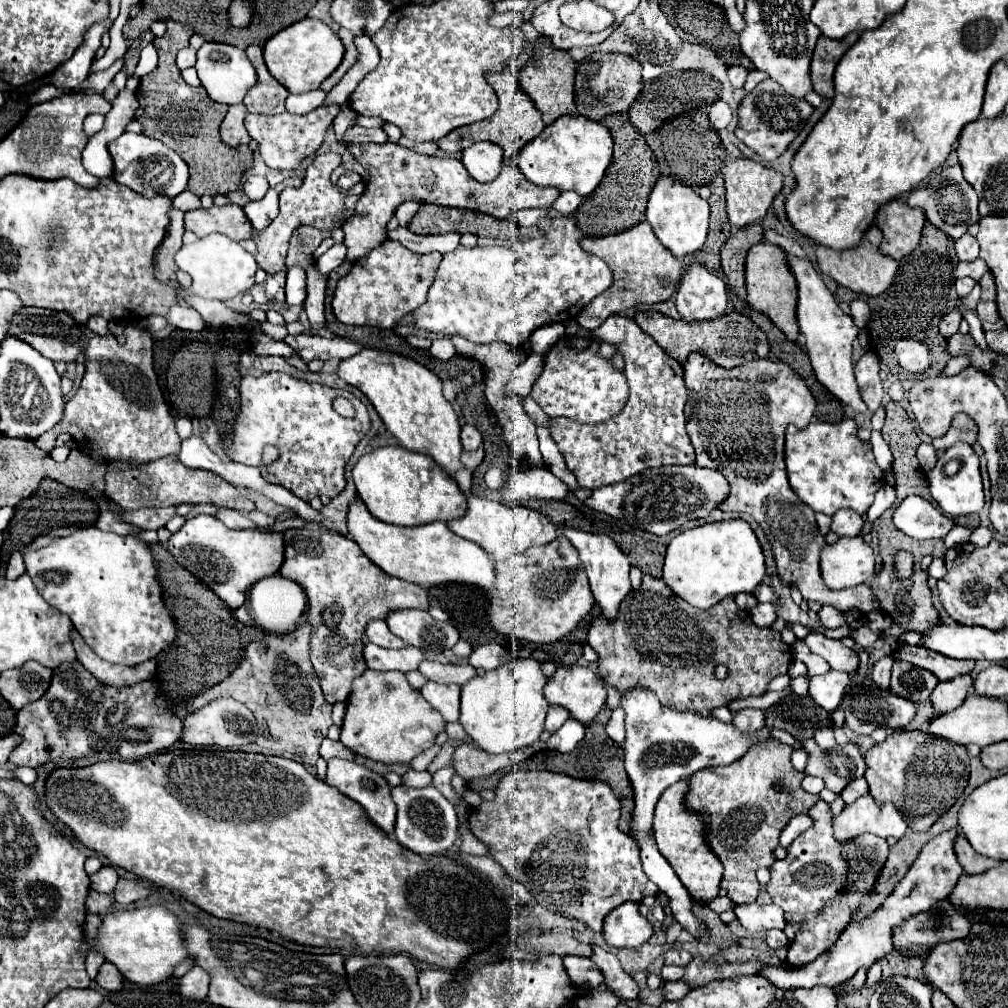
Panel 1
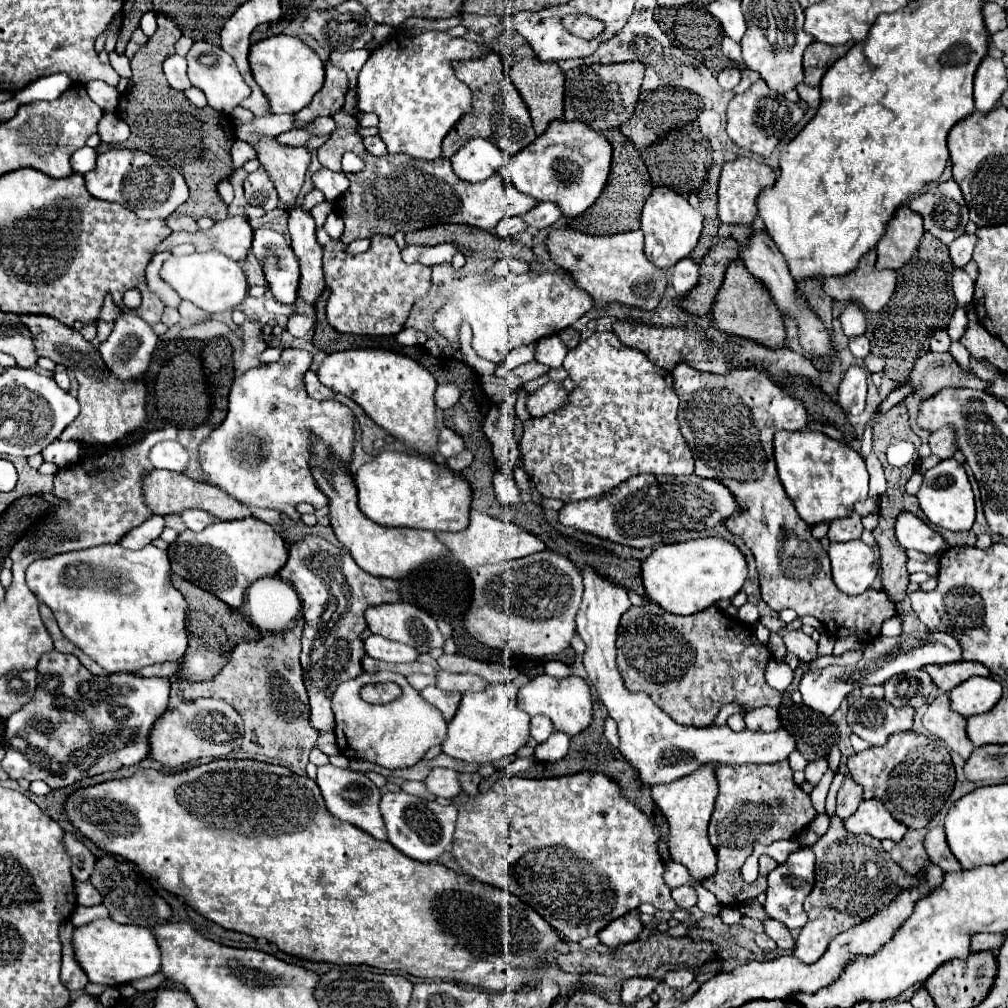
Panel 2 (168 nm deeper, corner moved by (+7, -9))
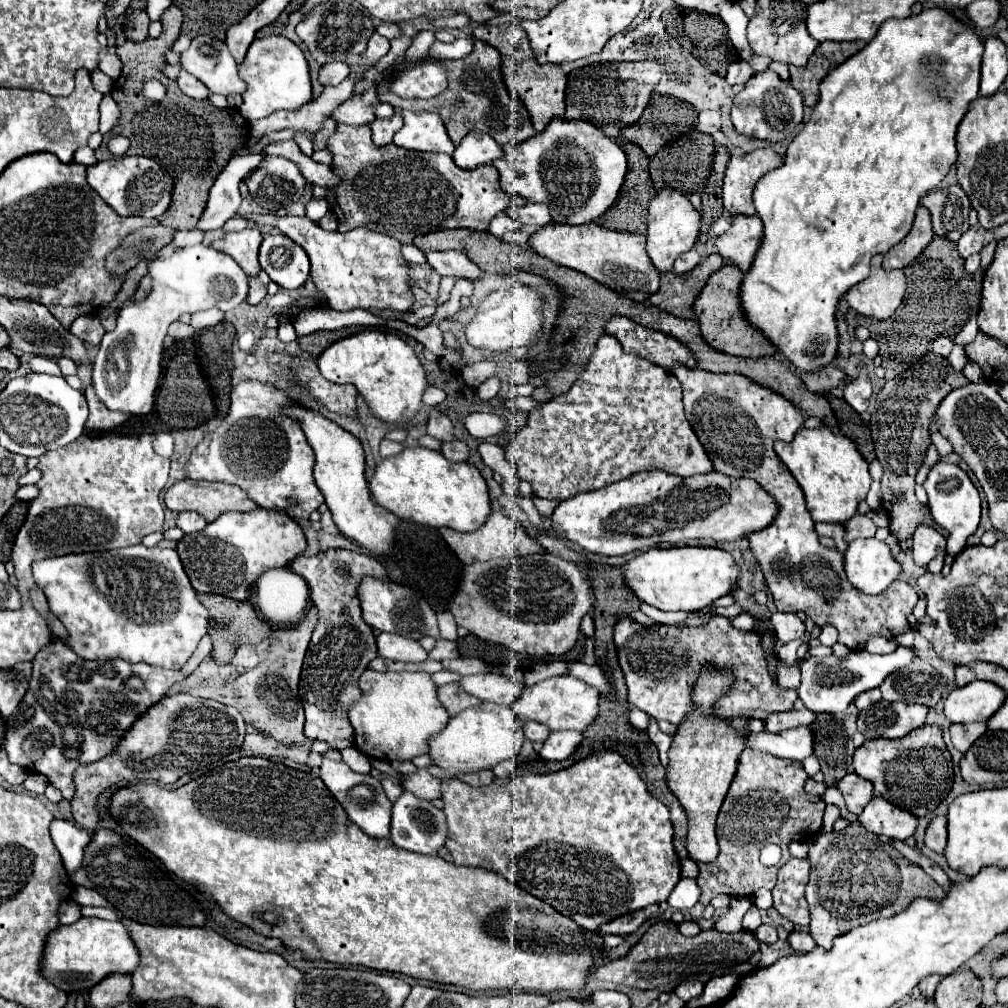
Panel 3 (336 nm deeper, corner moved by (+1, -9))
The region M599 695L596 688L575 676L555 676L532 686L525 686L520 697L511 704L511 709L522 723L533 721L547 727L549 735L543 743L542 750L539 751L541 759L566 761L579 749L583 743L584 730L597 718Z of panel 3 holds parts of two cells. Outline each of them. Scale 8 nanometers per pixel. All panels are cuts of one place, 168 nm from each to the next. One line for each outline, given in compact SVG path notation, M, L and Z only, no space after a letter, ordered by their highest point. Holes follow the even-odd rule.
M555 676L532 686L525 686L520 697L511 704L511 709L522 723L539 722L547 727L548 731L573 730L584 733L584 730L597 718L599 695L596 688L575 676Z
M573 730L549 731L539 755L545 761L566 761L579 749L583 739L583 733Z

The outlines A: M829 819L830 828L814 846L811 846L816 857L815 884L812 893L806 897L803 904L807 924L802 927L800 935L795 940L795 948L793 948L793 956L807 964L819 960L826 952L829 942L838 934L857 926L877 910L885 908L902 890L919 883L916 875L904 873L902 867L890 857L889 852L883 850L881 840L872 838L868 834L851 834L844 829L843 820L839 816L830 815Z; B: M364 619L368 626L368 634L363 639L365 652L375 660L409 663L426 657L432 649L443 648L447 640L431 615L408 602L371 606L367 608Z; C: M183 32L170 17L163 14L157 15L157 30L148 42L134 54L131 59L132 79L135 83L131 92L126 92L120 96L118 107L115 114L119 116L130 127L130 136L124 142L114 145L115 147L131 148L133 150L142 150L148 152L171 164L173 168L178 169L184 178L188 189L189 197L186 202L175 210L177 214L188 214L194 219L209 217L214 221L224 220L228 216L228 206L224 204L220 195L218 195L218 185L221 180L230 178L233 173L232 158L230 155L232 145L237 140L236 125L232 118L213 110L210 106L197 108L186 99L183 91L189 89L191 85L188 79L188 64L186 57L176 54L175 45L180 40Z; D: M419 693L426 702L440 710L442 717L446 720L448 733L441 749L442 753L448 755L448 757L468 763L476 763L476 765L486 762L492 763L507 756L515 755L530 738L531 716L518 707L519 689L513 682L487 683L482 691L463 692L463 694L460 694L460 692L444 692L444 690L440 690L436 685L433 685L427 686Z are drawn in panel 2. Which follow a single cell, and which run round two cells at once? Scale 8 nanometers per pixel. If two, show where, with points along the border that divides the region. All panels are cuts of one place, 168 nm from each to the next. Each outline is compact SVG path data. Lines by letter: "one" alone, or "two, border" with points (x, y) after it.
A: one
B: two, border (368, 633), (383, 635), (389, 639), (407, 643), (416, 650), (420, 657)
C: two, border (175, 53), (171, 54), (162, 63), (162, 70), (168, 83), (173, 88), (182, 91)
D: two, border (462, 694), (457, 709), (449, 723)

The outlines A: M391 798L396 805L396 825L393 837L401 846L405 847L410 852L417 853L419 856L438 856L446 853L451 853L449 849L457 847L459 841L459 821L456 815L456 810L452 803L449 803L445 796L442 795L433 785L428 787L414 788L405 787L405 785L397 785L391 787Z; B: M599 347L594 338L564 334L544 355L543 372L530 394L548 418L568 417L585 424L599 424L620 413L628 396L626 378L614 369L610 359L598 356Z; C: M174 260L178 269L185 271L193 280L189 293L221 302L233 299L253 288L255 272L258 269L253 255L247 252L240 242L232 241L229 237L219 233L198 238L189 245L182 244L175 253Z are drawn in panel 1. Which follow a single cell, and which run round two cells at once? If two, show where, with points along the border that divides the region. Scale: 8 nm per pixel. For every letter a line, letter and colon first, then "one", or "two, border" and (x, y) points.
A: one
B: one
C: one

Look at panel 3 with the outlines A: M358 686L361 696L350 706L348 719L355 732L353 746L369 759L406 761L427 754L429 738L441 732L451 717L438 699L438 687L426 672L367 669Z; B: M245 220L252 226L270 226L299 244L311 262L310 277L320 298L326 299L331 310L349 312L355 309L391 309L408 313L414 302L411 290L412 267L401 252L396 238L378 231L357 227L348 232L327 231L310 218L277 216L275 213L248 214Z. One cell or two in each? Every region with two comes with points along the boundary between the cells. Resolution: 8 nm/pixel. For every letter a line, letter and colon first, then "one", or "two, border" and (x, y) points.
A: one
B: one

